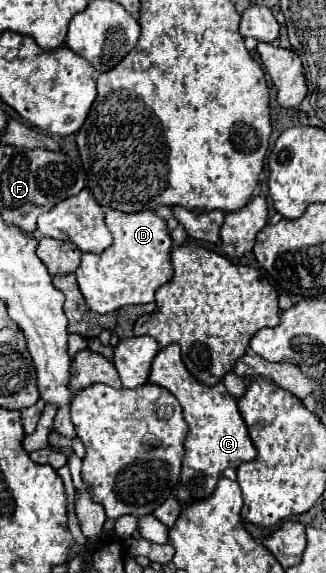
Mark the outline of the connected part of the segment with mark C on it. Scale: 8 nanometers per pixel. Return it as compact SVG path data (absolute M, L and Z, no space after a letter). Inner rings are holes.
M167 345L163 347L153 363L151 363L151 383L157 383L171 391L177 401L183 407L183 417L189 425L189 433L185 439L185 457L183 457L183 471L181 471L181 487L179 487L179 503L195 501L207 497L219 479L219 475L227 469L241 465L243 461L255 459L255 447L249 441L249 433L245 427L245 421L241 419L241 413L237 409L237 401L229 395L223 383L217 383L213 387L207 387L199 383L181 361L179 345ZM187 471L191 473L185 473Z

